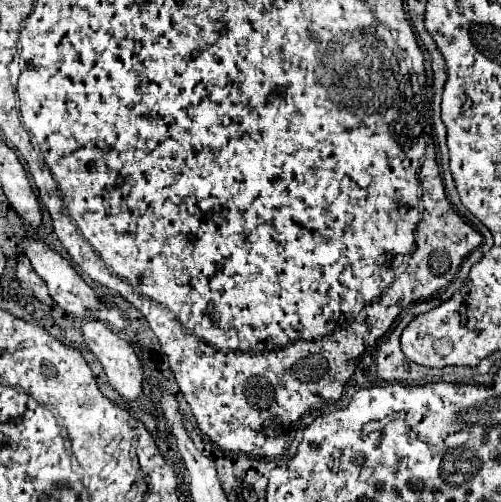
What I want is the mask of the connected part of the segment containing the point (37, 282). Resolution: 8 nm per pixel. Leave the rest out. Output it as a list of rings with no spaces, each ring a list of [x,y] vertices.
[[[24,255],[18,259],[16,275],[18,275],[20,285],[22,285],[28,293],[32,293],[32,297],[34,297],[34,299],[38,299],[38,301],[40,301],[40,303],[44,303],[44,305],[54,305],[54,301],[52,301],[52,299],[50,299],[50,295],[48,295],[48,289],[46,289],[44,279],[42,279],[42,277],[38,277],[38,275],[36,275],[36,271],[32,271],[30,261],[28,261]]]

